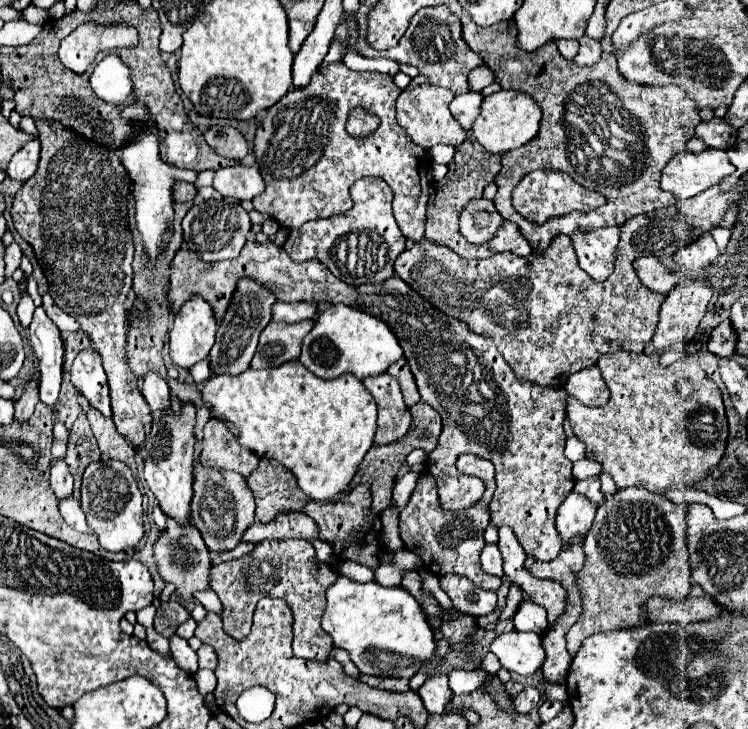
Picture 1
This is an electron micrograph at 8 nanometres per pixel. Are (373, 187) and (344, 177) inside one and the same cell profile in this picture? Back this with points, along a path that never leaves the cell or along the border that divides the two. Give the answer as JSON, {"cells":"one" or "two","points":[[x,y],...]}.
{"cells":"two","points":[[351,209],[354,207],[354,201],[350,194],[350,188],[354,182],[363,177],[380,177],[384,179],[394,193],[393,207]]}

